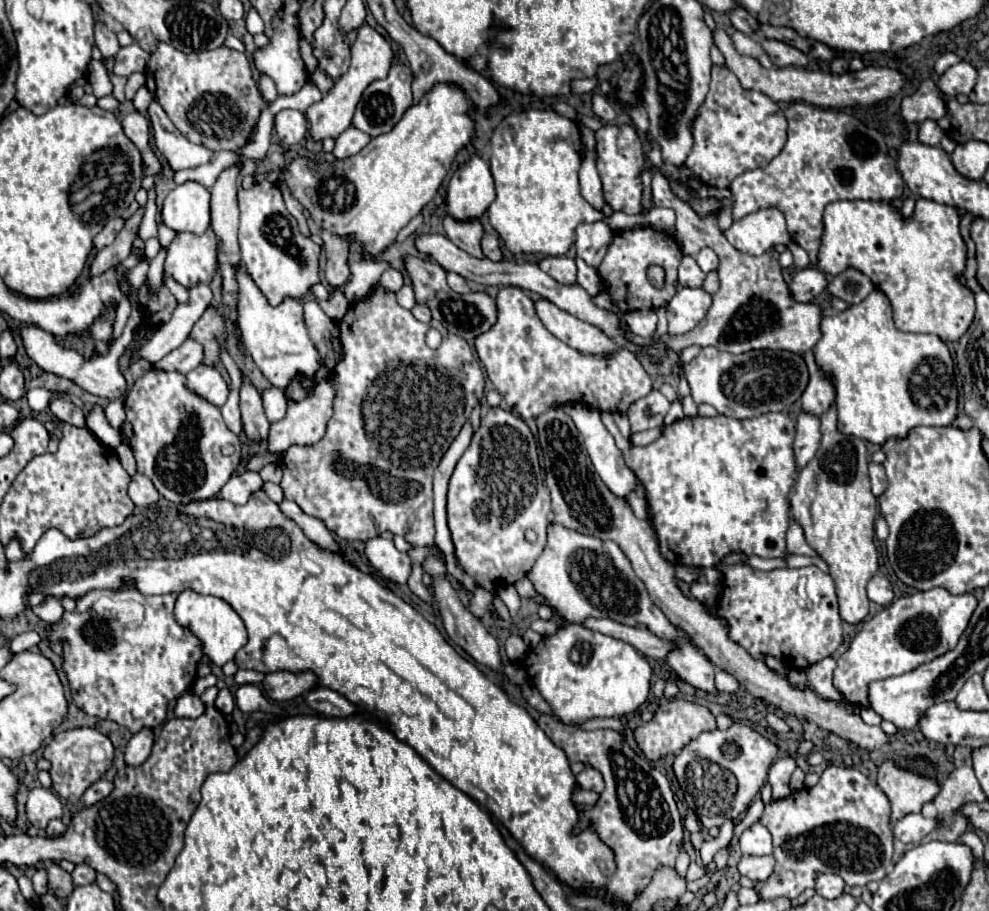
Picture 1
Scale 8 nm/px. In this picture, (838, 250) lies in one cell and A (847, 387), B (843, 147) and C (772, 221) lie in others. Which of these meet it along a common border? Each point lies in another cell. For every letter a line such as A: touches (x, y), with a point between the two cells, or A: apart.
A: touches (903, 330)
B: touches (833, 202)
C: apart

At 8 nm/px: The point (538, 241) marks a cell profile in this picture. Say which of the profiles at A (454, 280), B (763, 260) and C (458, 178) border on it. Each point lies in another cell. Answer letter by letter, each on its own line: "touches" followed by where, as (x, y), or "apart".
A: apart
B: touches (673, 211)
C: touches (494, 187)

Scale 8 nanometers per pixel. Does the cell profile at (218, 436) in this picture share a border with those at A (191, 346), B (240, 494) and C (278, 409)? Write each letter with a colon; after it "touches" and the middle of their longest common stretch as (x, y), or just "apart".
A: touches (169, 370)
B: touches (224, 485)
C: apart

